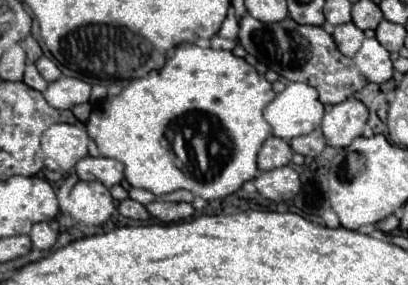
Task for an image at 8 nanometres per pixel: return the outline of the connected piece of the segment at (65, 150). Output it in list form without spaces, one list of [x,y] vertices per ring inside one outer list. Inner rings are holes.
[[[56,123],[42,137],[42,151],[46,157],[52,157],[64,173],[74,171],[76,163],[88,157],[90,137],[84,125]]]

